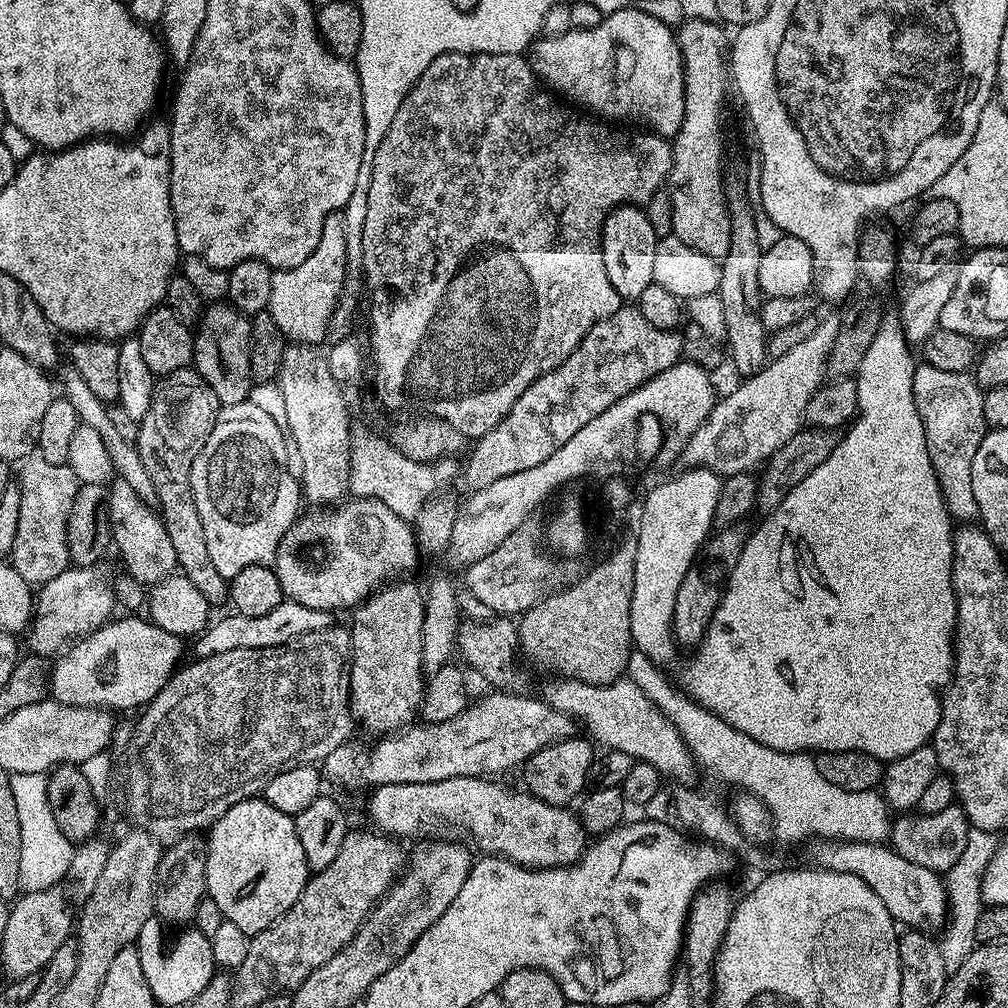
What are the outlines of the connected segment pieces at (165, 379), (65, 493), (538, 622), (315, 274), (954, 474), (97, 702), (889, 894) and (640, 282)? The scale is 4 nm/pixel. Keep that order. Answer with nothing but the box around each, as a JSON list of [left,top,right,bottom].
[[134,367,230,606],[10,458,81,586],[518,535,640,684],[267,210,348,345],[912,362,988,522],[51,614,185,710],[807,839,950,930],[600,204,658,301]]

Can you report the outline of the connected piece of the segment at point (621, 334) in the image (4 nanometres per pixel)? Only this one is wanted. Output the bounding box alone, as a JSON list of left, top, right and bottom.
[464,306,684,490]

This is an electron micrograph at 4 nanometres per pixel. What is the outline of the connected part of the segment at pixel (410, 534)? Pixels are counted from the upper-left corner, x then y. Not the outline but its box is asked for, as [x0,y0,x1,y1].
[274,498,418,613]

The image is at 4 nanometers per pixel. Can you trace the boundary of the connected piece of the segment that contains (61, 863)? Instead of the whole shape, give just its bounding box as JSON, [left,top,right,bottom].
[7,772,74,892]

